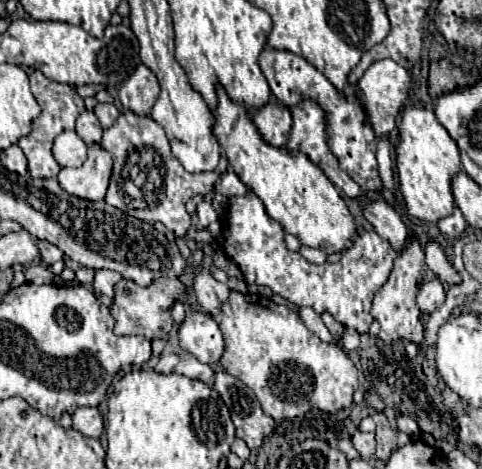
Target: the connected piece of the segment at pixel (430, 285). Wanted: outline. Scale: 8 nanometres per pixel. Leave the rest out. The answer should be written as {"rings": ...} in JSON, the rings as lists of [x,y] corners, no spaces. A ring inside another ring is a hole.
{"rings":[[[430,280],[422,286],[420,294],[418,294],[418,308],[424,314],[430,314],[434,310],[438,310],[444,304],[444,286],[438,280]]]}

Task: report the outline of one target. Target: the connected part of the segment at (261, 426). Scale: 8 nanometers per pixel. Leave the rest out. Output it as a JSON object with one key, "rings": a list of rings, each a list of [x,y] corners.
{"rings":[[[224,370],[216,372],[212,388],[226,402],[236,426],[236,436],[242,438],[250,450],[258,450],[262,440],[274,430],[274,420],[264,414],[254,392]]]}

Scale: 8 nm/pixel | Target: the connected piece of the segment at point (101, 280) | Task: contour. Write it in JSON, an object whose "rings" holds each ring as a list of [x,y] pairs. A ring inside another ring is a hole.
{"rings":[[[96,270],[94,276],[94,292],[96,294],[106,294],[106,296],[114,296],[114,284],[120,280],[122,276],[118,272],[110,272],[110,270]]]}

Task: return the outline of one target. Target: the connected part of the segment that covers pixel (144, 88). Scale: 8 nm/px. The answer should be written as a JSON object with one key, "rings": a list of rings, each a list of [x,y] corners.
{"rings":[[[140,64],[118,90],[122,106],[130,108],[138,116],[146,116],[152,110],[158,94],[160,94],[158,80],[154,72],[144,64]]]}

